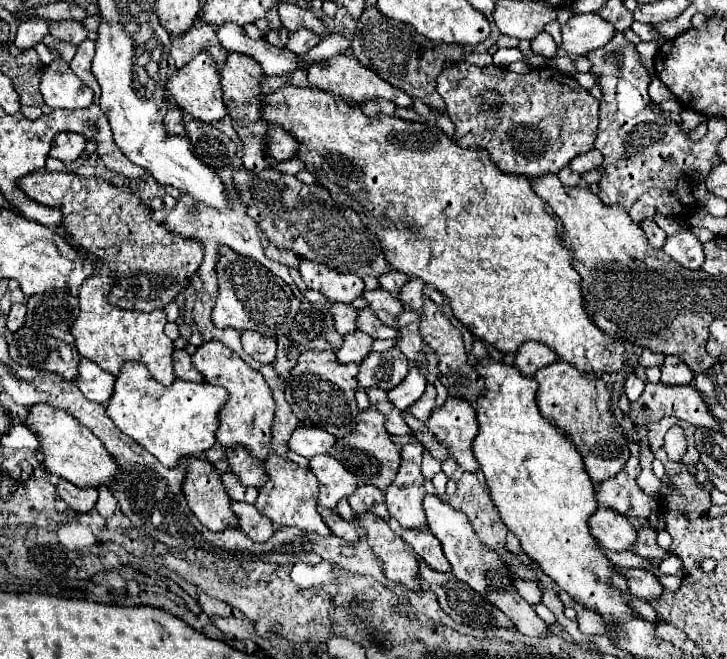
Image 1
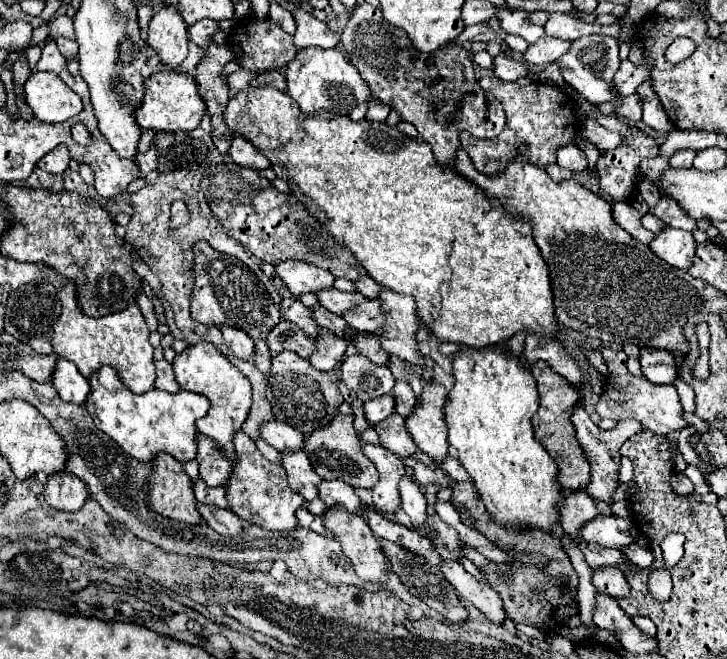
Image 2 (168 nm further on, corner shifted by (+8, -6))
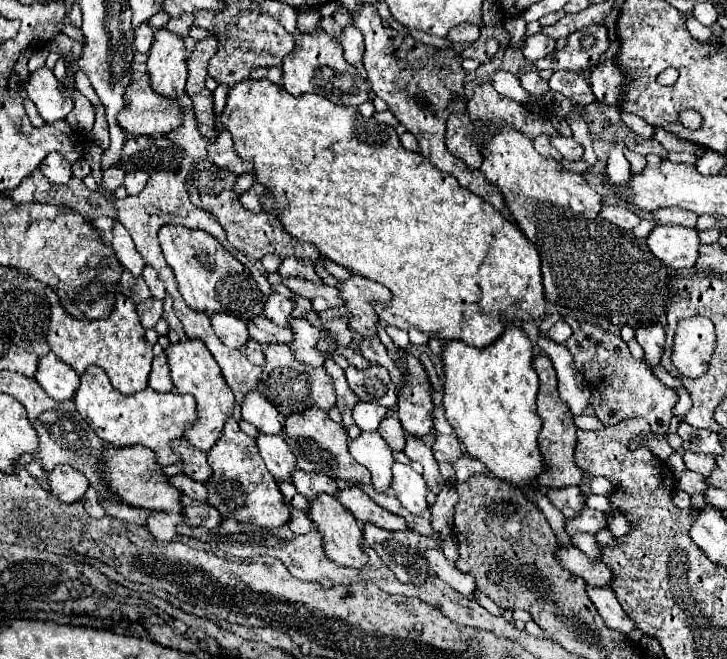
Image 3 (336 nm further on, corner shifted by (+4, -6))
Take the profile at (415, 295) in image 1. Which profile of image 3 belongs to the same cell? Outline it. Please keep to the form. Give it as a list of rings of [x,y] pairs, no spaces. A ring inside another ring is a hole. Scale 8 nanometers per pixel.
[[[340,306],[340,308],[332,308],[328,312],[320,312],[320,318],[324,322],[324,326],[328,328],[328,332],[332,336],[338,338],[340,346],[348,346],[354,340],[354,332],[348,324],[348,308]]]

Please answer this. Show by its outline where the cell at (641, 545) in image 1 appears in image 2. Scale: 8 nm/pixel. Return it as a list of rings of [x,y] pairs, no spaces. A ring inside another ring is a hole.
[[[596,516],[596,520],[590,520],[582,528],[582,540],[596,542],[606,548],[620,548],[632,544],[630,536],[632,520],[630,518],[616,518],[616,516]]]

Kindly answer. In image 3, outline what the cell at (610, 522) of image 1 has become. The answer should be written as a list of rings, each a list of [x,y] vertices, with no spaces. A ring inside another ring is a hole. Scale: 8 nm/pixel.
[[[570,486],[570,488],[560,488],[560,490],[548,490],[548,500],[570,520],[576,518],[584,508],[584,492],[580,486]]]

